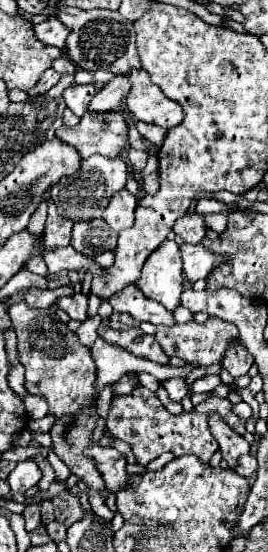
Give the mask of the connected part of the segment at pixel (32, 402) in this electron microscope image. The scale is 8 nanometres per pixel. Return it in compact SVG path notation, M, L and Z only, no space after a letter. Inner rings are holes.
M27 395L25 397L25 407L27 407L27 415L31 419L41 419L49 411L49 405L47 405L45 397L39 397L39 395Z

